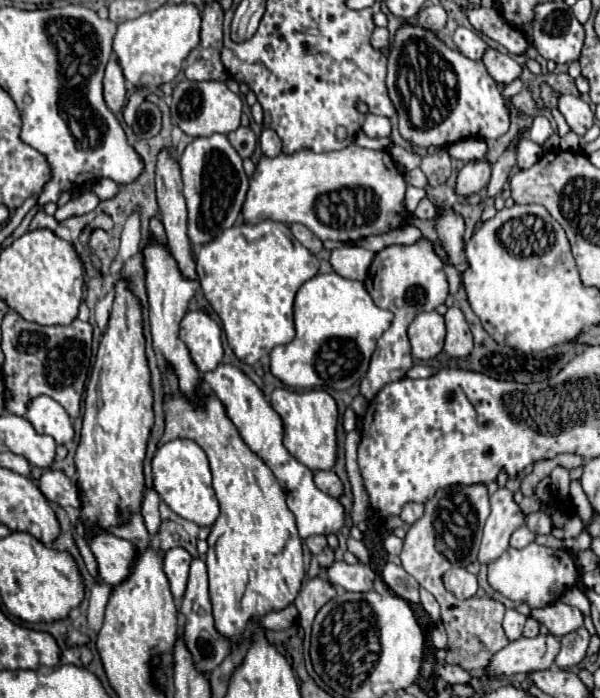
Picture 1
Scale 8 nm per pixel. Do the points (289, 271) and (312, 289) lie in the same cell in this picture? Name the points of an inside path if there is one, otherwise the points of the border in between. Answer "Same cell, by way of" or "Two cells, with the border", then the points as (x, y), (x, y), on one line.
Two cells, with the border (269, 356), (274, 347), (290, 343), (296, 336), (294, 323), (296, 293), (308, 279), (312, 279), (321, 270)

